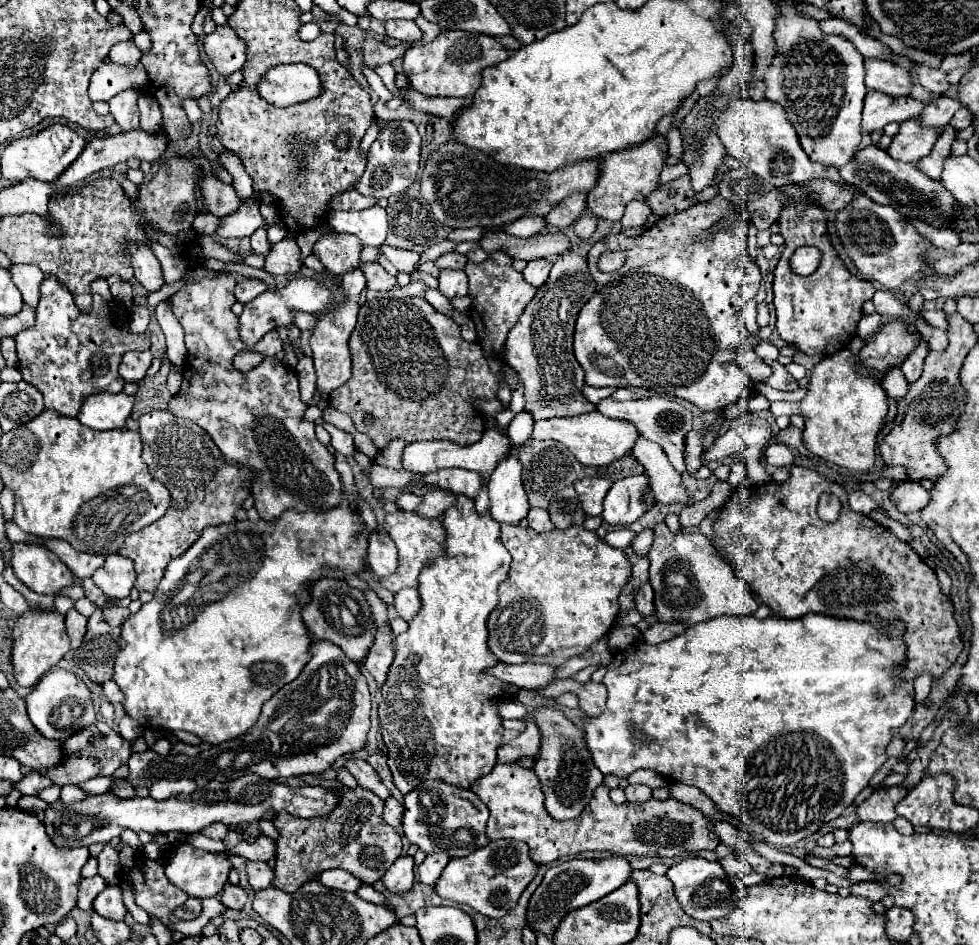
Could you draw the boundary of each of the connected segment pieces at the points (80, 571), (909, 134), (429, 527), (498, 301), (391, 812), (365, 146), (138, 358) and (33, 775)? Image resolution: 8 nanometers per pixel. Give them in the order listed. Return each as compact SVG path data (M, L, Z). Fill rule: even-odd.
M45 540L45 546L51 548L65 562L65 566L71 568L71 572L81 580L93 576L93 572L105 562L105 556L77 552L73 546L69 546L63 540Z
M905 120L887 152L895 160L915 164L931 152L939 132L941 132L941 128L919 128L919 124L915 124L915 120Z
M397 510L393 514L387 514L385 530L389 532L389 536L393 538L393 542L399 548L399 568L395 574L391 574L389 578L383 578L379 582L383 584L383 588L387 588L393 594L407 586L417 588L417 576L419 576L423 564L427 564L427 560L433 560L435 556L439 556L439 552L443 552L443 526L439 524L439 520L427 520L427 518L415 516L413 512Z
M489 254L489 258L479 264L467 262L463 270L469 276L469 296L473 300L469 316L477 326L475 330L477 330L477 340L483 348L483 356L485 358L497 356L503 360L507 332L515 326L525 306L535 296L535 288L531 288L531 284L523 280L521 272L513 270L513 260L503 254Z
M391 796L387 802L385 802L385 812L383 812L383 820L393 826L395 830L401 828L401 818L403 818L403 806Z
M374 117L372 125L366 131L361 141L359 151L363 154L367 154L371 144L377 139L377 136L378 136L378 119Z
M127 352L121 360L119 374L123 376L125 382L141 382L151 366L153 354L147 352Z
M31 770L31 772L25 772L23 778L15 784L15 790L19 790L21 794L39 794L43 788L47 788L51 784L53 782L47 776Z

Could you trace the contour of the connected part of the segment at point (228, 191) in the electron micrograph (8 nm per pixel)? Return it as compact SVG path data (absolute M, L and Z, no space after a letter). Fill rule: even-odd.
M199 172L199 190L201 190L201 200L207 206L207 210L219 218L235 212L241 206L241 200L235 194L233 186L223 184L221 180L205 172Z

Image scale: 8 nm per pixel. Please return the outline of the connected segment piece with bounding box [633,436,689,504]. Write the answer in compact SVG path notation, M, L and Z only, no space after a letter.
M639 436L635 440L633 454L647 470L651 490L657 502L663 502L663 504L687 504L689 502L689 496L685 488L681 486L681 474L675 472L665 452L659 448L659 444L647 440L645 436Z

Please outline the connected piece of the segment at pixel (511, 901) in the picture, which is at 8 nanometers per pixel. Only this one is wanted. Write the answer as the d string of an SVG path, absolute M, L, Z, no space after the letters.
M493 840L465 858L451 858L433 890L447 900L467 904L489 918L501 918L515 908L521 892L535 878L537 864L529 858L529 848L517 840Z

